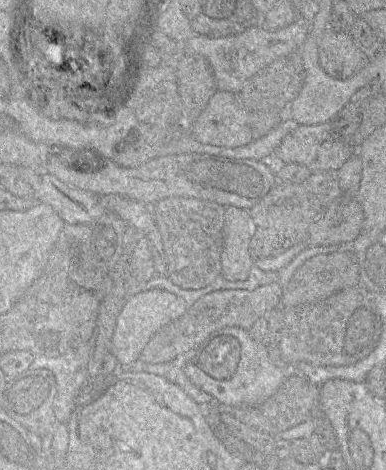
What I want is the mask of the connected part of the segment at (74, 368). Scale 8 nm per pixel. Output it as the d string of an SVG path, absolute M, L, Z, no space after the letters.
M84 344L79 348L58 356L35 356L29 370L48 369L57 383L57 395L54 401L54 414L58 423L69 421L75 409L75 400L87 380L88 363L92 346Z

